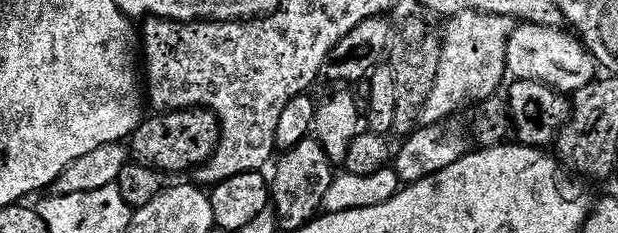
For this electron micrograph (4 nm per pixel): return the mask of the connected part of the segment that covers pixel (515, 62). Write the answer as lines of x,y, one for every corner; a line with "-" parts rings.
529,22
515,27
507,42
507,73
514,80
535,80
561,94
577,94
593,84
596,79
594,57
587,52
586,45
581,40
573,35
570,37
565,32
567,31

